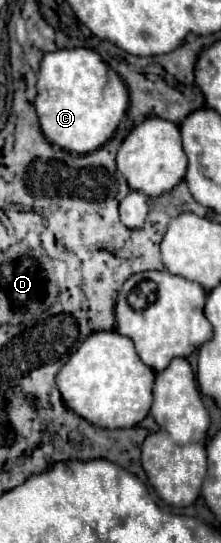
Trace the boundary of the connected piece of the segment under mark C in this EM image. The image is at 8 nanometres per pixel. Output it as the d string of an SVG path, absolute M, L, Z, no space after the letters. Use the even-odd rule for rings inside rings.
M58 49L42 59L34 107L46 139L70 153L82 155L102 147L112 137L128 109L128 89L96 51Z

